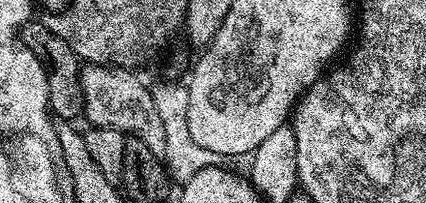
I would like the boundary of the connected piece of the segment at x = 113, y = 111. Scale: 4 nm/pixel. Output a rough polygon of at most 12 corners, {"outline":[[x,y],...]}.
{"outline":[[83,66],[84,119],[165,156],[153,90],[125,67]]}

